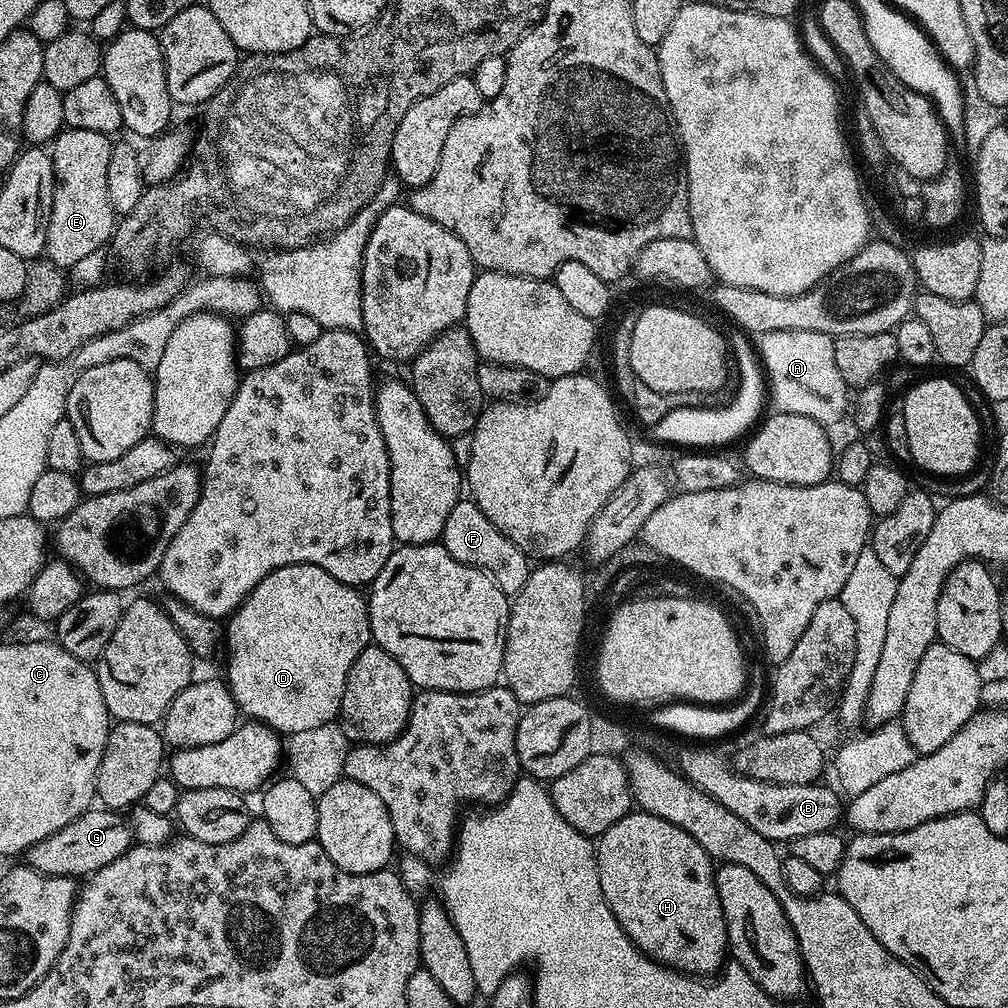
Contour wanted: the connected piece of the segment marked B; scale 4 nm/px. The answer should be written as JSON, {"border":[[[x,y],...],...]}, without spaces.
{"border":[[[692,748],[682,753],[678,768],[688,781],[722,802],[726,810],[734,810],[746,826],[758,830],[762,838],[773,842],[791,842],[794,838],[802,838],[802,834],[831,832],[842,820],[842,800],[840,804],[836,797],[837,789],[827,788],[824,782],[798,786],[758,782],[749,776],[739,775],[729,761],[727,764],[718,753],[707,752],[704,748]]]}

